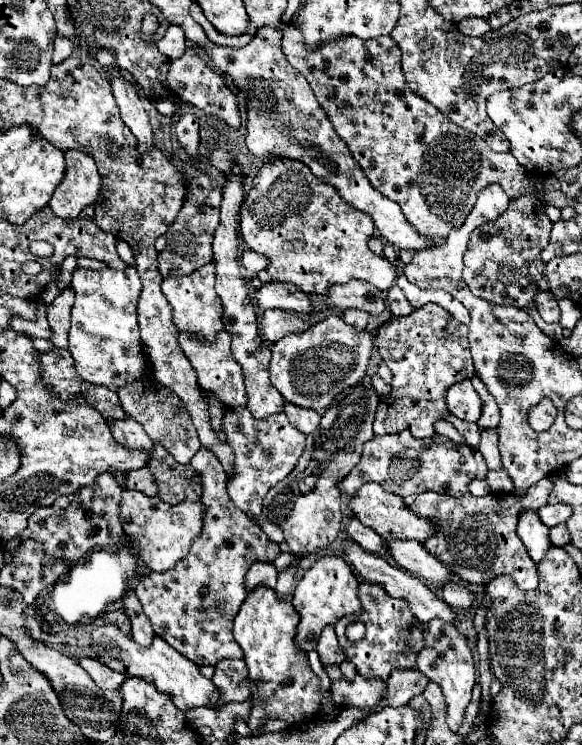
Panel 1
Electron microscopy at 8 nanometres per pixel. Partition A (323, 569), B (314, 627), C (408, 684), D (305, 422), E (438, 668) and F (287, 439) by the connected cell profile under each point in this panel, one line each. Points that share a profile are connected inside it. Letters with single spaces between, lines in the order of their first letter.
A B
C
D
E
F

